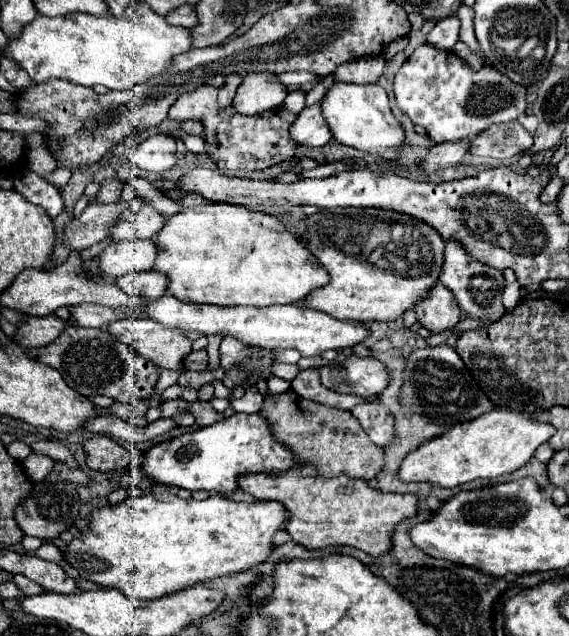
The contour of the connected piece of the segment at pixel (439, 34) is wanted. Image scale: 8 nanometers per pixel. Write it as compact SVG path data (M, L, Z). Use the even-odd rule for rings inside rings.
M446 17L436 23L436 27L428 33L428 43L436 45L438 49L452 51L452 47L458 43L460 33L460 19L458 17Z

